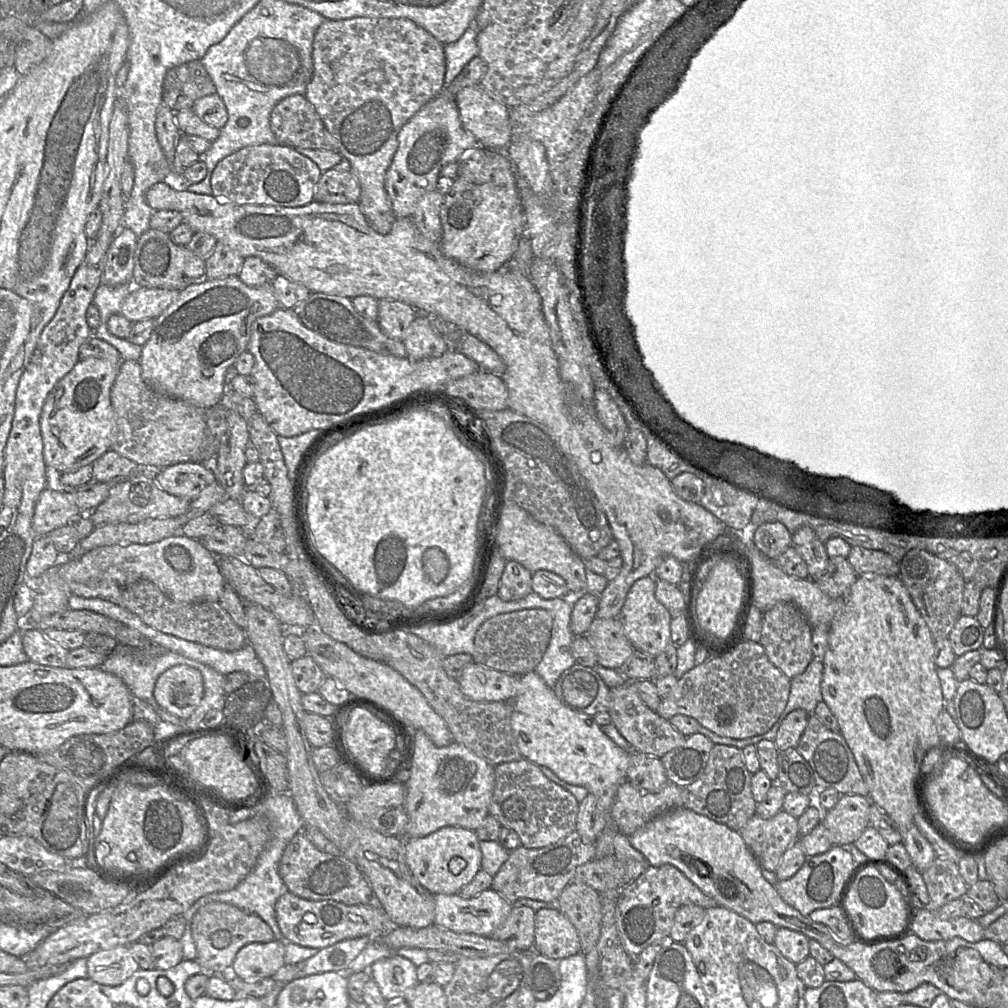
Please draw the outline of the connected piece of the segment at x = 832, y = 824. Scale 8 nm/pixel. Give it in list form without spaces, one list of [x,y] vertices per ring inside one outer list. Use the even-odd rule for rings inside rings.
[[[842,794],[838,803],[830,810],[823,812],[821,823],[829,833],[832,845],[854,843],[869,826],[869,810],[871,801],[866,796],[857,794]]]

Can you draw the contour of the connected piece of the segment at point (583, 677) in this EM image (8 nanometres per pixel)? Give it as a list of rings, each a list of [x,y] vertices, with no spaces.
[[[575,664],[565,670],[551,688],[568,707],[594,716],[608,712],[610,688],[592,668]]]

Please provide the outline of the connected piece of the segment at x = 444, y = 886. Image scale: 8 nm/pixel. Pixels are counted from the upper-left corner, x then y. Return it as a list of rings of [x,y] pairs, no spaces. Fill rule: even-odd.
[[[447,826],[424,837],[403,838],[406,862],[417,881],[428,892],[457,894],[481,869],[482,852],[474,831]]]

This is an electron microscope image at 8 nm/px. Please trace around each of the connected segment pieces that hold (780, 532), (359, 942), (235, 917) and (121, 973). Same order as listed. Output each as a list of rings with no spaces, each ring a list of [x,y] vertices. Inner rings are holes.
[[[769,522],[755,530],[753,544],[766,558],[774,560],[792,545],[791,538],[792,534],[782,523]]]
[[[361,936],[346,939],[319,949],[314,956],[301,962],[302,970],[298,977],[331,971],[345,973],[350,963],[366,947],[371,938]]]
[[[211,902],[201,907],[193,916],[190,928],[197,951],[195,961],[201,966],[202,973],[230,971],[242,947],[275,939],[270,926],[259,916],[224,902]]]
[[[126,946],[101,950],[87,958],[88,976],[100,985],[120,986],[138,969]]]

